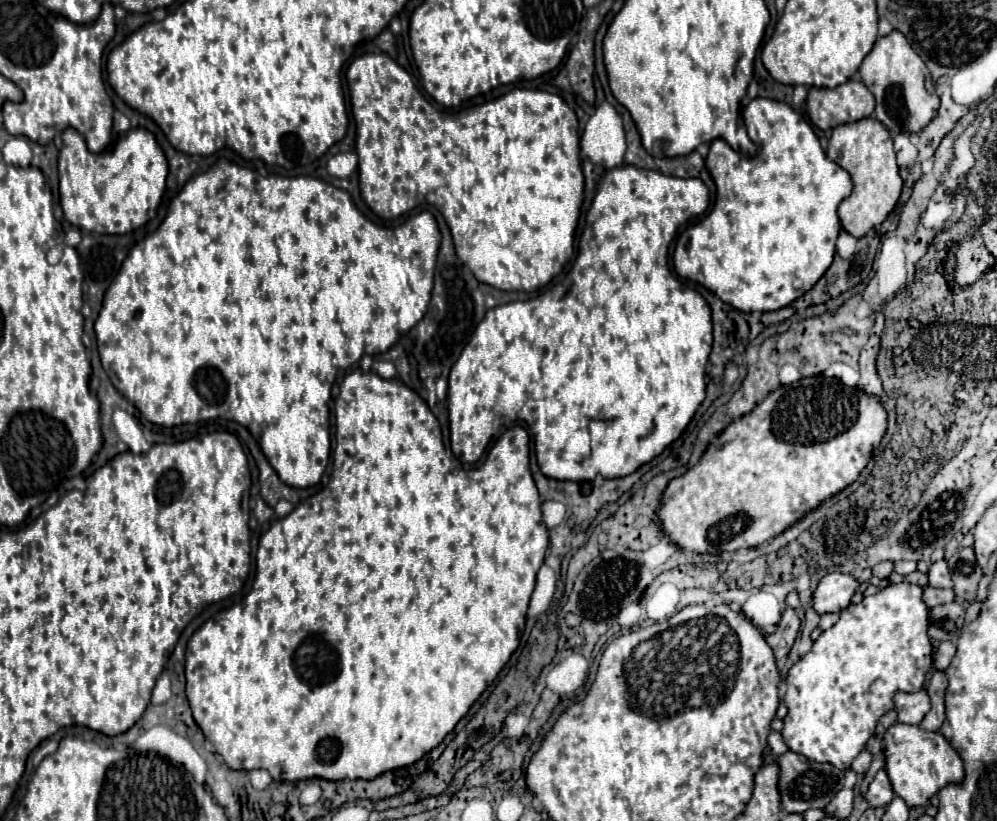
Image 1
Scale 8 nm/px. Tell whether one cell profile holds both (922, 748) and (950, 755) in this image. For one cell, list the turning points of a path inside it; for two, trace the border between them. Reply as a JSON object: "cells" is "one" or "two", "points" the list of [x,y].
{"cells":"one","points":[[948,755]]}

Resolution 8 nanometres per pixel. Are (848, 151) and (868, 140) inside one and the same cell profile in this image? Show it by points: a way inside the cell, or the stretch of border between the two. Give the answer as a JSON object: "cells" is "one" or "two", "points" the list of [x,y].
{"cells":"one","points":[[861,153]]}

